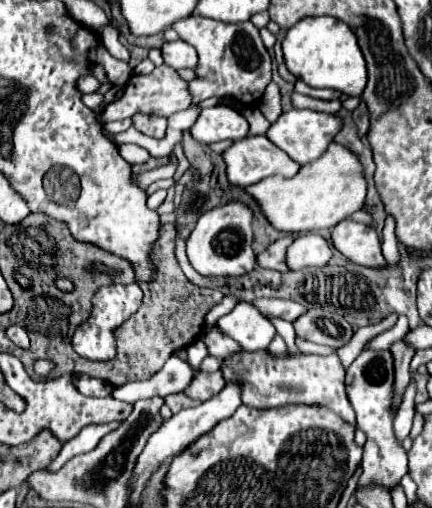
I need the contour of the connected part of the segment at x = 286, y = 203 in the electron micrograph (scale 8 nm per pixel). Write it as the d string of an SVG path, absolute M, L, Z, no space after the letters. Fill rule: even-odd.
M331 143L319 159L303 165L295 177L287 179L275 175L273 179L255 183L247 193L259 201L265 217L275 229L287 233L309 233L323 227L335 227L345 217L363 209L367 181L359 157L349 147Z

